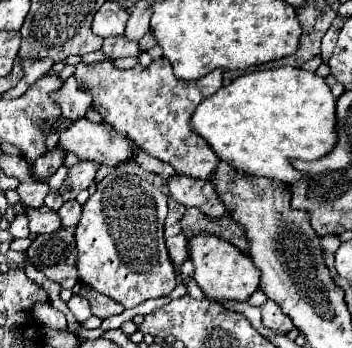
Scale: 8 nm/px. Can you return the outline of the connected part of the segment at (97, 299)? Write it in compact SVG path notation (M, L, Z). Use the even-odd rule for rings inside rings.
M76 284L72 290L74 290L76 294L80 294L80 296L84 296L84 298L90 302L92 316L98 316L98 318L104 320L104 318L110 318L110 316L114 316L114 314L122 314L122 312L124 312L124 306L122 306L122 304L112 302L108 296L96 292L96 290L92 290L92 288L88 288L86 284Z

